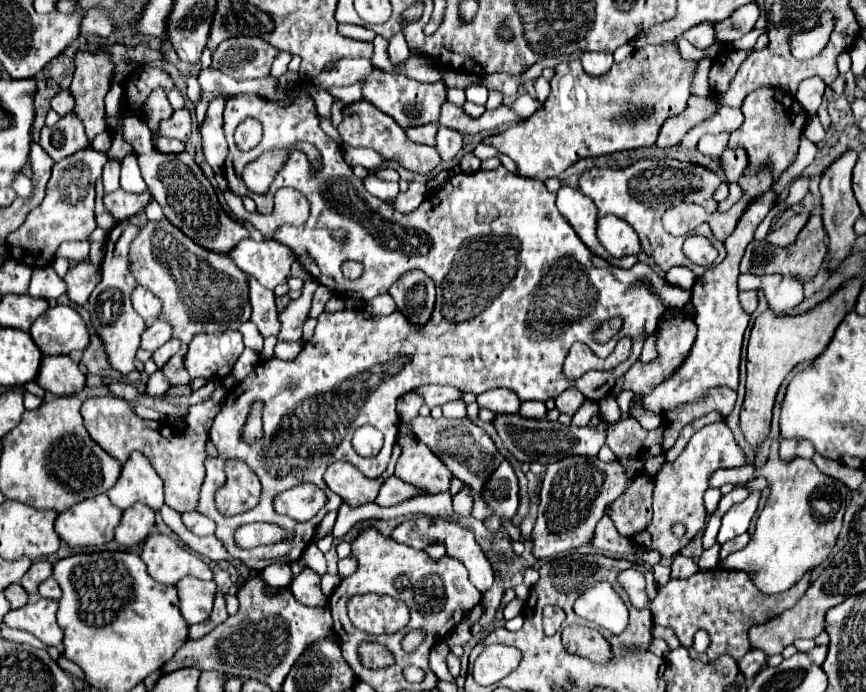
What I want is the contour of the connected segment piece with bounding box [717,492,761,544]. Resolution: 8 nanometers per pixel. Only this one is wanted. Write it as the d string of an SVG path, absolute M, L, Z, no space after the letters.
M751 492L745 502L733 504L725 512L725 516L721 520L721 530L719 530L719 536L717 536L719 544L725 544L727 540L731 540L731 538L747 532L747 528L751 524L751 518L757 512L759 498L761 498L761 492Z

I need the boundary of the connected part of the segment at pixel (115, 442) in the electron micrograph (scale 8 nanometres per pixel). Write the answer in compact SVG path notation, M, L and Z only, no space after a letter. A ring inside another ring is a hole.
M219 386L213 396L201 404L193 406L193 424L187 428L187 432L179 432L177 428L165 424L165 422L151 422L139 418L125 400L105 396L105 398L91 398L83 402L81 416L85 420L85 428L89 436L113 458L117 458L121 464L129 458L133 450L139 450L147 456L147 460L153 464L157 474L165 482L165 504L171 506L177 512L193 512L197 510L199 490L205 478L205 460L209 458L205 452L207 444L207 428L213 420L213 412L219 412L221 404L225 402L227 390ZM179 434L179 436L169 436ZM161 456L165 456L161 460Z

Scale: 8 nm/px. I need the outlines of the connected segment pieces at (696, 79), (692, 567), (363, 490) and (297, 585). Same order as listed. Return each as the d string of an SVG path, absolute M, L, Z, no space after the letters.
M699 60L695 74L693 74L693 84L691 84L691 94L693 96L707 96L709 94L709 84L707 84L707 74L711 68L711 60Z
M677 554L677 556L673 558L671 578L689 578L689 576L693 576L695 572L699 572L699 568L697 568L697 564L695 564L691 558L687 558L687 556L683 556L683 554Z
M395 446L393 448L393 456L391 456L391 462L387 466L387 470L375 478L375 480L369 480L365 478L353 464L349 462L333 462L323 480L325 484L337 494L343 498L343 502L347 502L349 506L359 506L359 504L367 504L367 502L373 502L383 480L387 480L389 476L393 476L393 468L395 468L395 462L399 458L399 452L401 452L401 446Z
M305 568L291 584L291 590L293 590L293 596L305 604L305 606L325 606L327 604L327 596L321 592L319 588L319 576L311 570L311 568Z

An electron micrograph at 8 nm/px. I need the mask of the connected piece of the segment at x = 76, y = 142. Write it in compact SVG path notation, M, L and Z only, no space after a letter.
M69 112L65 118L61 116L55 126L45 126L41 130L39 144L55 162L59 162L61 158L67 158L89 146L89 138L85 136L81 120L77 120L77 116Z

